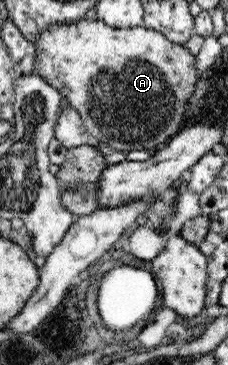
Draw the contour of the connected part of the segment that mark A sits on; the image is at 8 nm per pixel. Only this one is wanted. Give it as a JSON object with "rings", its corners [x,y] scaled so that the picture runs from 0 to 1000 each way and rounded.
{"rings":[[[373,52],[342,66],[197,82],[149,134],[167,151],[154,200],[268,252],[285,282],[351,310],[382,359],[496,414],[610,408],[675,416],[724,400],[785,359],[873,216],[864,159],[825,132],[636,71],[522,79],[443,58]]]}

